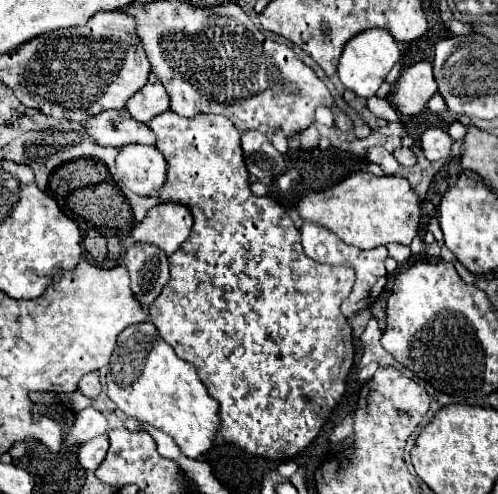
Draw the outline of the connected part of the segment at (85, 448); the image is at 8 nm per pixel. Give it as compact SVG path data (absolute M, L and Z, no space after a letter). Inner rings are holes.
M102 435L102 437L94 437L86 443L82 443L82 447L78 451L78 459L84 469L96 471L100 467L100 463L106 459L106 453L108 453L108 437Z

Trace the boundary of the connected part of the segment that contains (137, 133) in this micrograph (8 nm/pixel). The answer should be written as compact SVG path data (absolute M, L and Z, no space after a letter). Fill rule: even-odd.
M126 109L120 111L104 111L100 115L84 121L86 131L94 141L102 147L124 147L130 143L154 145L156 135L150 131L146 123L136 121Z

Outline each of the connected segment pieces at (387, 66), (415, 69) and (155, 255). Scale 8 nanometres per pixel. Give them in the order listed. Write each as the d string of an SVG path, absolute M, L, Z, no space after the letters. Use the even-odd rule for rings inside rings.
M366 29L344 45L338 61L338 77L346 89L354 91L362 99L370 99L372 95L376 95L378 87L382 85L382 81L386 79L388 71L394 67L398 57L400 57L400 49L388 31Z
M430 61L412 63L402 71L392 87L390 99L394 109L404 117L416 117L424 111L428 99L438 91Z
M130 243L124 265L128 267L136 299L148 307L168 283L168 255L152 243Z

